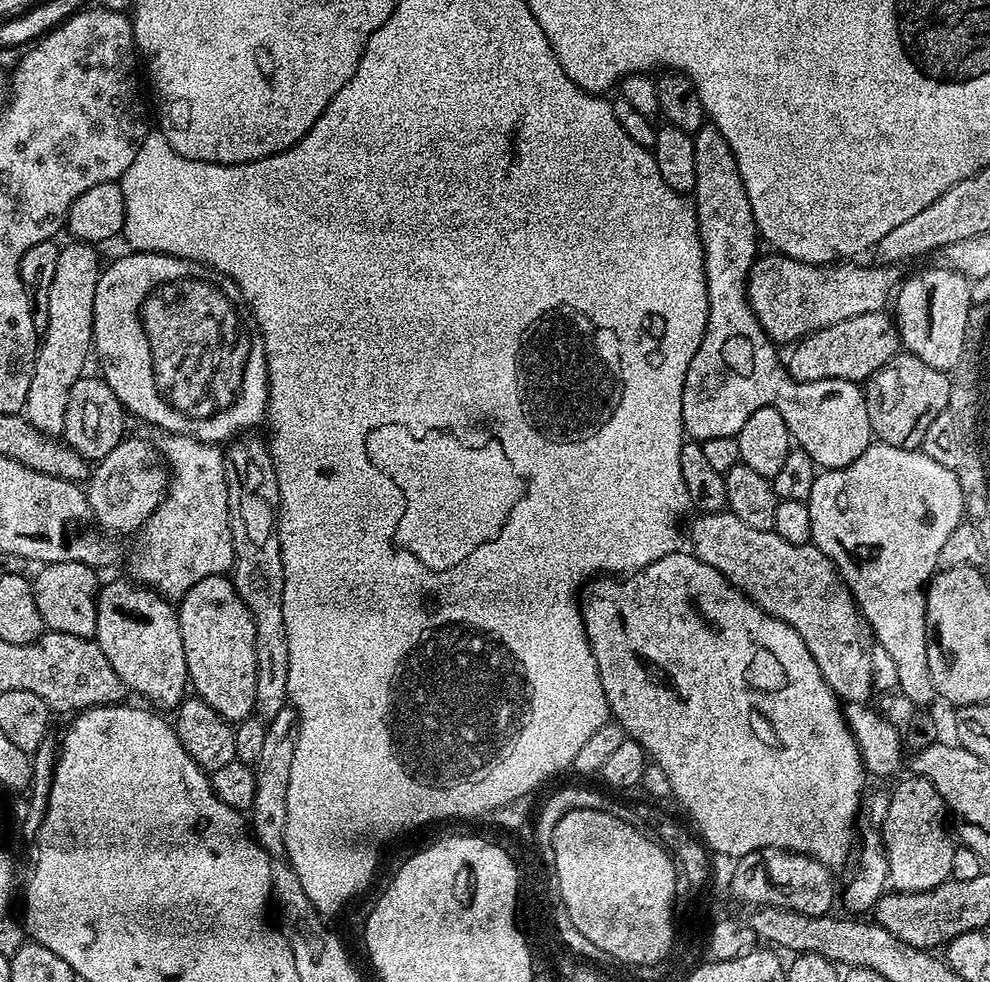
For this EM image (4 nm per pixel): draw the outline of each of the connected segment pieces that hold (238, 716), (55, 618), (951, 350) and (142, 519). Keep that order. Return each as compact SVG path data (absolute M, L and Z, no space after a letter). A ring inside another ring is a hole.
M227 575L203 579L178 604L190 688L229 722L247 720L256 707L256 655L250 610Z
M81 560L45 564L32 580L34 602L38 602L38 614L49 632L74 634L74 638L93 639L96 635L96 584L97 569L83 564Z
M936 266L933 272L924 272L913 280L905 279L894 293L894 323L896 333L900 336L903 351L922 358L926 366L951 373L962 358L964 339L966 338L967 315L973 306L972 286L968 277L958 274L953 268Z
M131 438L123 439L110 454L98 461L91 469L86 484L91 519L112 538L128 536L131 532L132 535L139 533L150 514L154 514L154 510L164 499L165 491L166 472L158 463L157 449L153 445L151 448L144 440Z

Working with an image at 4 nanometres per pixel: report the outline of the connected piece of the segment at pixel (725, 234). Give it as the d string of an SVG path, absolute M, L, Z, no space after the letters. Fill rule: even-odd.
M705 126L695 132L694 166L696 167L694 207L696 209L696 221L700 227L700 241L704 243L704 273L706 274L706 290L708 291L708 321L706 322L706 334L702 338L702 346L698 346L698 354L694 354L694 358L690 358L690 370L686 370L686 382L682 390L682 422L684 423L685 433L696 442L703 442L710 438L735 437L742 430L742 426L746 426L746 422L750 418L750 414L754 414L754 410L773 408L774 410L778 410L778 414L782 414L782 418L788 427L788 433L791 434L793 441L817 466L824 470L850 466L850 462L854 462L854 458L858 458L862 454L862 450L866 450L868 445L873 443L874 440L872 427L870 426L870 414L866 414L866 402L864 401L864 393L861 385L851 380L795 380L788 373L785 361L781 357L780 360L776 357L776 352L778 352L777 345L773 344L772 339L762 330L762 326L758 322L758 318L748 301L748 275L750 274L752 265L758 259L758 251L756 252L758 233L756 223L754 222L754 214L750 210L750 198L746 198L746 190L742 186L742 178L738 174L738 162L730 150L726 138L722 138L722 134L717 128Z

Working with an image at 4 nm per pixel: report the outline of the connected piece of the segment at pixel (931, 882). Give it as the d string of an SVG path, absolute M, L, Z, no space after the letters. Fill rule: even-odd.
M908 774L908 777L897 786L892 792L892 797L888 800L888 809L884 812L884 826L882 825L882 835L884 849L888 855L888 878L887 883L897 892L922 892L934 890L940 883L947 882L952 875L952 863L954 862L954 841L948 837L948 824L944 821L946 817L946 805L944 799L938 794L938 790L928 781L926 776Z

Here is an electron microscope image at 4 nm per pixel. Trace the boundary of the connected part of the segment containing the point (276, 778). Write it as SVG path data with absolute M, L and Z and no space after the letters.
M286 706L278 710L273 720L267 721L266 742L262 742L262 754L258 754L254 765L256 789L250 809L250 828L261 848L273 850L284 843L286 826L286 790L290 786L290 766L296 749L298 735L298 717L296 709Z

